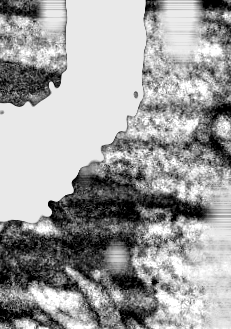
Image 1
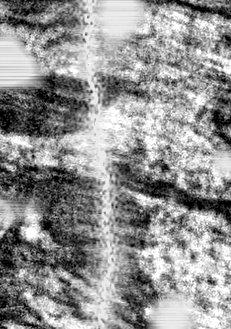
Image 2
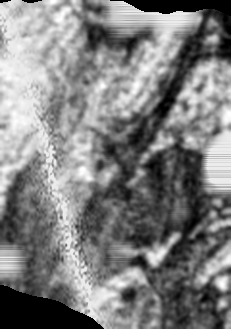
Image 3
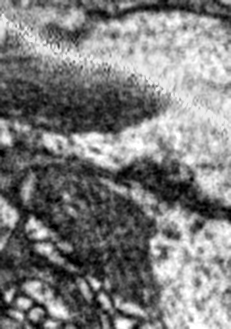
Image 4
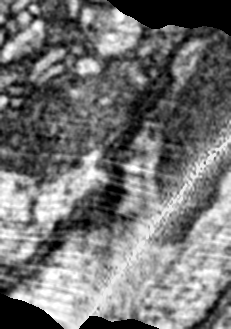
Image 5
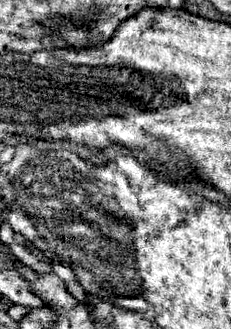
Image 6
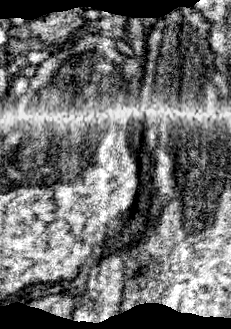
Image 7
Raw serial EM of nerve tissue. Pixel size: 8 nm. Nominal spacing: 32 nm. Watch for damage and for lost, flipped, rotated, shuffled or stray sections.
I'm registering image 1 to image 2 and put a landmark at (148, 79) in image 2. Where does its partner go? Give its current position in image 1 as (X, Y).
(148, 87)

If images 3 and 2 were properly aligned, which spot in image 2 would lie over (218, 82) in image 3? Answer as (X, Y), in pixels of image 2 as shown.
(211, 244)

